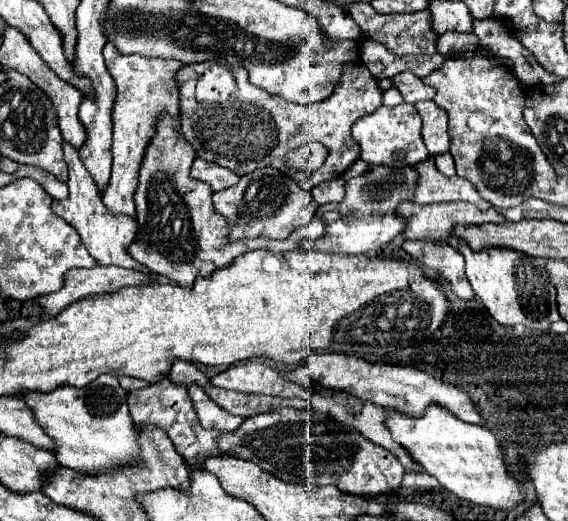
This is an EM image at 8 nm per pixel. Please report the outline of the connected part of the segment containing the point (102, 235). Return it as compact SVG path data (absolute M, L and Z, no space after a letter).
M64 142L64 162L68 164L68 188L70 188L70 196L66 200L60 202L52 202L52 210L54 214L58 214L60 218L64 218L68 224L72 224L76 228L76 232L80 234L82 244L86 246L86 250L90 252L90 256L96 260L96 264L100 266L122 266L122 268L134 268L138 272L146 272L150 276L150 284L158 282L158 274L154 274L152 270L148 270L144 264L136 262L130 254L128 254L128 246L134 242L136 236L136 222L124 214L114 216L112 212L108 212L108 208L102 204L100 192L94 184L94 180L90 178L88 170L82 166L82 160L78 156L78 150L74 146L70 146L68 142Z

